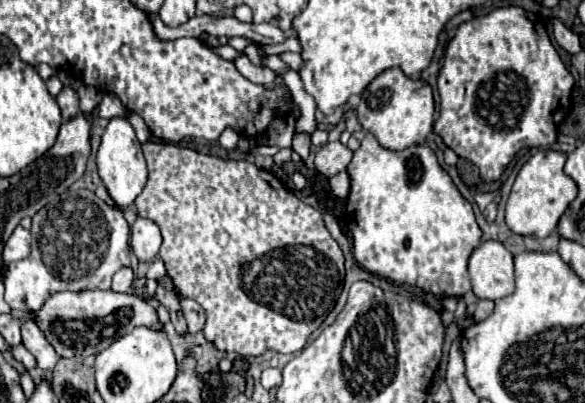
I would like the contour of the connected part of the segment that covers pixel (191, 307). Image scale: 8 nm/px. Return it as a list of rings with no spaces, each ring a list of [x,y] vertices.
[[[174,286],[173,291],[182,305],[188,331],[196,334],[201,331],[206,322],[206,314],[203,308],[196,301],[182,296],[179,290]]]

